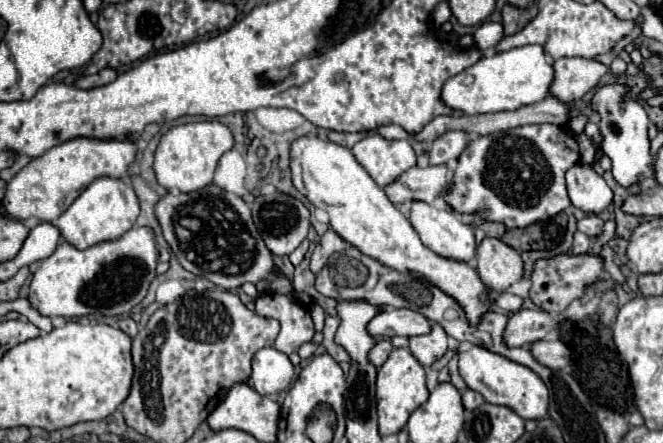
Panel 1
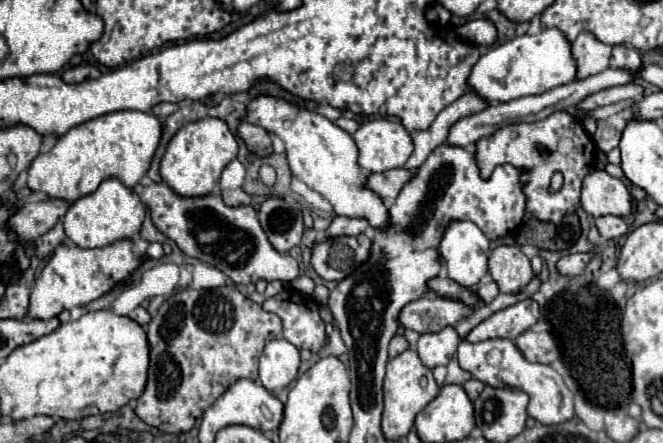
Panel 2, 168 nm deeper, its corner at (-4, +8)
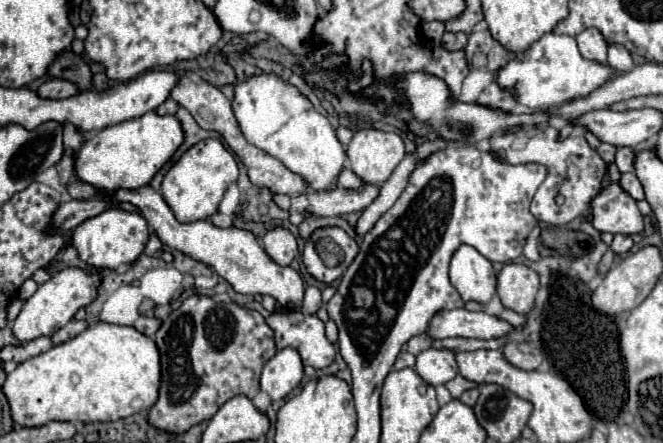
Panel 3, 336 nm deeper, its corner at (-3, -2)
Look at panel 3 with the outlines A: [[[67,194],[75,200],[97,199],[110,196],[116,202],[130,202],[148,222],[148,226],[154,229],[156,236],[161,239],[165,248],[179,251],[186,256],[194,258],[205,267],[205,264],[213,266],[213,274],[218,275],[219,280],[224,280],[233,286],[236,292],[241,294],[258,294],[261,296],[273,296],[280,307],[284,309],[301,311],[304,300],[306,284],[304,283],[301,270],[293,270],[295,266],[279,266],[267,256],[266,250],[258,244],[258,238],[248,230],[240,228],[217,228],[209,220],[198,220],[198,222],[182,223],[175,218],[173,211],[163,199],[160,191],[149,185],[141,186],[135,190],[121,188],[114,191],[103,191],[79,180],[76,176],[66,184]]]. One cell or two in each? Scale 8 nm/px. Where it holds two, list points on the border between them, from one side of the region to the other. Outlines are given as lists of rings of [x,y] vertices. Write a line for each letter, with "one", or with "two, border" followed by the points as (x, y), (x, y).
A: one

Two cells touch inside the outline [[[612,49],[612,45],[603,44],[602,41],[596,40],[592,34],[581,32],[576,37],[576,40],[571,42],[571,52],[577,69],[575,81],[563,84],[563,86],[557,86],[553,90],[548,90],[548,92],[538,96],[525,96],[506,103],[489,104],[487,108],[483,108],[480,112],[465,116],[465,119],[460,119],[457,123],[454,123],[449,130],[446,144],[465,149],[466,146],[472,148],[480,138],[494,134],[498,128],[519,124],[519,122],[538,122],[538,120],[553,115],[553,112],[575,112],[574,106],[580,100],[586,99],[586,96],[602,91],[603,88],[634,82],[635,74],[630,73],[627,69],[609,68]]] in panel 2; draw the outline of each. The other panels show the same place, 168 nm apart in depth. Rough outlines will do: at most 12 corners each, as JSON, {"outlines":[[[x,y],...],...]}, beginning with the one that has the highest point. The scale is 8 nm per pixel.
{"outlines":[[[581,32],[571,42],[575,81],[609,68],[612,45]],[[607,68],[538,96],[489,104],[449,130],[446,144],[472,148],[498,128],[575,112],[603,88],[634,82]]]}

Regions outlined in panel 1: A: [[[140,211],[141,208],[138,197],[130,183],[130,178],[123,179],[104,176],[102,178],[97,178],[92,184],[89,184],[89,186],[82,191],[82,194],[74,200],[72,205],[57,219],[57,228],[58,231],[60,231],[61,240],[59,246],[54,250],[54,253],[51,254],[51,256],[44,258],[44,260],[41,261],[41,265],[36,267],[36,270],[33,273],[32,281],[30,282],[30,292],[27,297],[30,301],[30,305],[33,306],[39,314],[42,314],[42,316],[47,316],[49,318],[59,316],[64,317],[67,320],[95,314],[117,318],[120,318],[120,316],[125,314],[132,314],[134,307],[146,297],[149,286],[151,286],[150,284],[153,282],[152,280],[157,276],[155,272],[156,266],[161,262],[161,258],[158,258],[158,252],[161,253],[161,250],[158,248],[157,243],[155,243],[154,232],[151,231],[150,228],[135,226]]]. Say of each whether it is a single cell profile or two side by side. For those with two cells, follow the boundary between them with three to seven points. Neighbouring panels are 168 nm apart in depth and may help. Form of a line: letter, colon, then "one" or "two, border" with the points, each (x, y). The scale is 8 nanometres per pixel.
A: two, border (134, 224), (121, 236), (95, 243), (86, 249), (78, 249), (67, 241), (61, 240)

